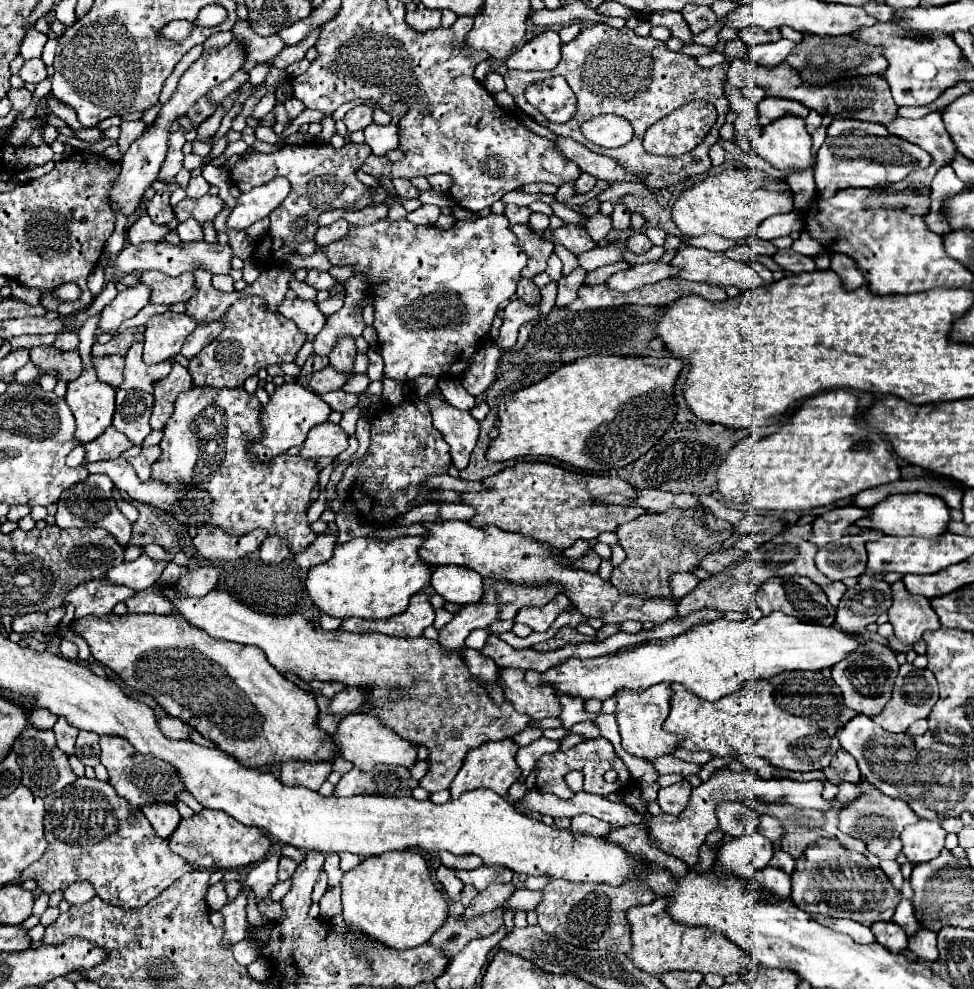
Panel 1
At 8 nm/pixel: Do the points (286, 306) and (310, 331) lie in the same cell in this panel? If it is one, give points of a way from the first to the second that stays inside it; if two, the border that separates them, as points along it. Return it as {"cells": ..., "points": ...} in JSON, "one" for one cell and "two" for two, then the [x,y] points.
{"cells":"one","points":[[303,313]]}

